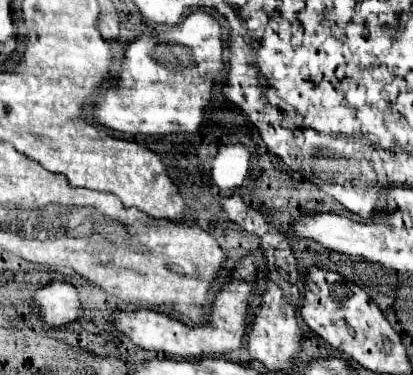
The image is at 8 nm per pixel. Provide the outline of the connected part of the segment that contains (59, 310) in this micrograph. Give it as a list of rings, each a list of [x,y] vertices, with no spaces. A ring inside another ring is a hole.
[[[50,282],[34,296],[36,306],[42,312],[42,320],[48,326],[64,326],[82,314],[78,294],[68,282]]]

